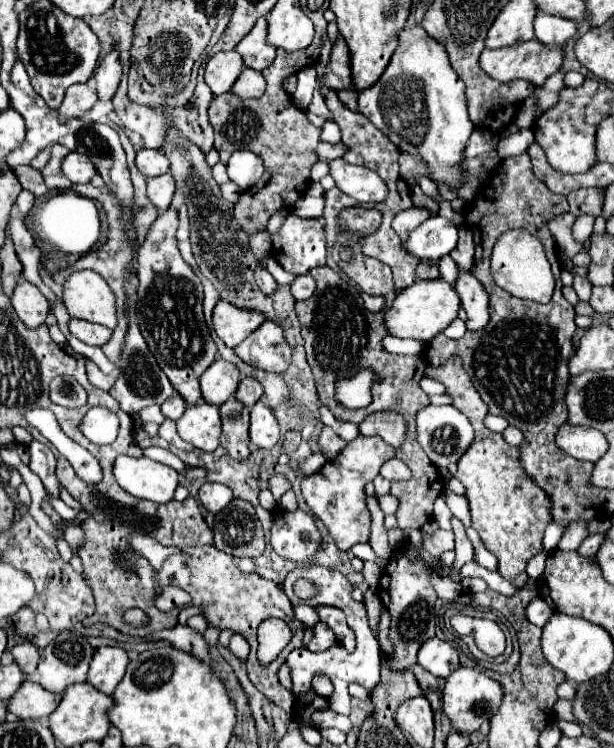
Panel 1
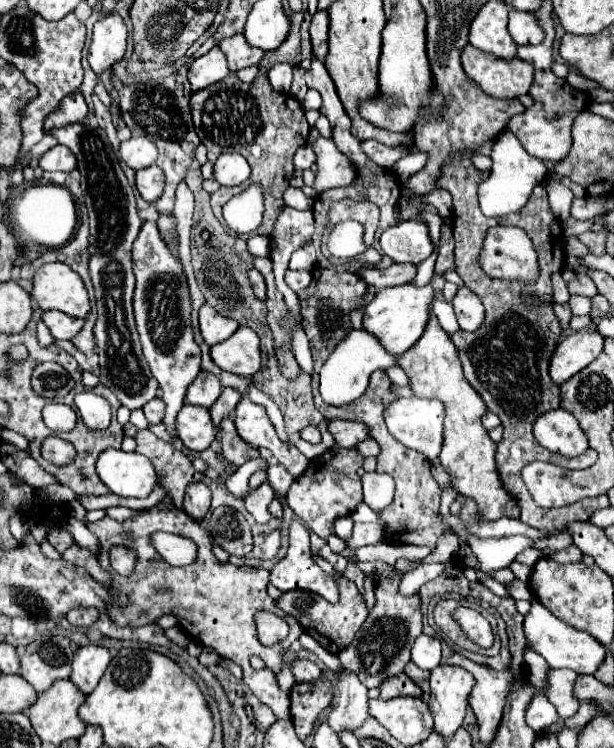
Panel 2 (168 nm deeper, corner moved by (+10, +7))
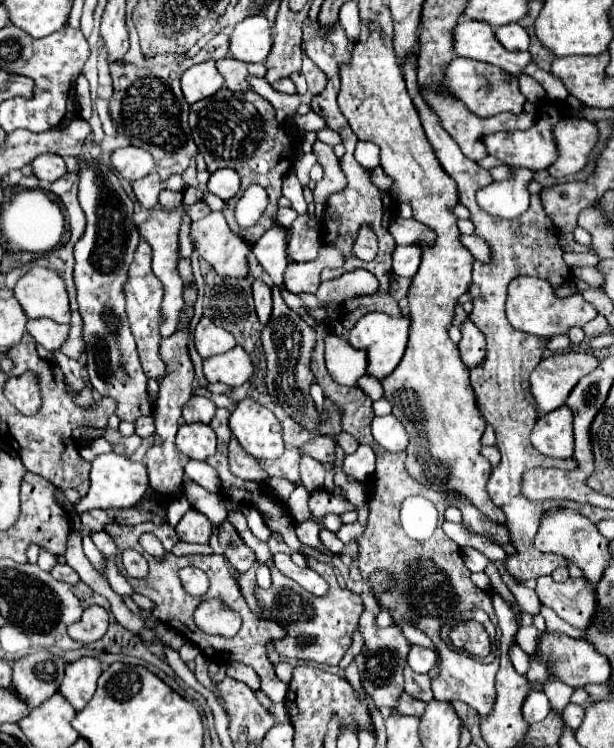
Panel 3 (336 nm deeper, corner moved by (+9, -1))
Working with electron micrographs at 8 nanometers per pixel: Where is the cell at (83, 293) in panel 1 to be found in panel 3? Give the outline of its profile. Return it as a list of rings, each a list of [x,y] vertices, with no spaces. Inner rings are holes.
[[[31,268],[17,282],[13,294],[29,318],[51,318],[59,324],[71,322],[69,294],[55,270]]]

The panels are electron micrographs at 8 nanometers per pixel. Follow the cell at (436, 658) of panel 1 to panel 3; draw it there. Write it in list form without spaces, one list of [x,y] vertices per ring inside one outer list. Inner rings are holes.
[[[411,646],[407,662],[415,672],[427,674],[437,664],[437,652],[429,650],[429,648],[423,648],[423,646]]]

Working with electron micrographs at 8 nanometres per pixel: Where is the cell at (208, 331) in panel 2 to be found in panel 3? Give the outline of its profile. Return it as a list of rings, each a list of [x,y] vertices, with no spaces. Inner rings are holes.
[[[203,316],[199,320],[193,338],[195,338],[195,348],[201,354],[201,358],[209,358],[213,354],[223,354],[237,344],[235,336],[231,336],[227,330],[215,326],[207,316]]]

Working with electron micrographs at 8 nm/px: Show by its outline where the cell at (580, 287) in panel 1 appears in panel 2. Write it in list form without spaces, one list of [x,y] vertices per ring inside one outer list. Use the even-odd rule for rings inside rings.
[[[572,296],[570,298],[570,310],[572,310],[572,314],[574,316],[584,316],[584,314],[588,314],[590,312],[590,300],[588,298],[582,298],[582,296]]]

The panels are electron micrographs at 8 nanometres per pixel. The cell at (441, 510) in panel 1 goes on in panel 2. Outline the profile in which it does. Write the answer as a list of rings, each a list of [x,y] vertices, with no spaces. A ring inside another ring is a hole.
[[[448,516],[442,518],[444,522],[448,522],[448,526],[462,538],[468,540],[474,556],[478,558],[480,564],[480,572],[486,578],[492,578],[490,574],[494,570],[506,568],[510,562],[514,562],[516,554],[532,548],[534,540],[530,538],[522,538],[522,536],[510,536],[510,538],[488,538],[488,540],[480,540],[476,536],[470,536],[466,532],[466,528],[460,524],[460,520],[456,516]]]

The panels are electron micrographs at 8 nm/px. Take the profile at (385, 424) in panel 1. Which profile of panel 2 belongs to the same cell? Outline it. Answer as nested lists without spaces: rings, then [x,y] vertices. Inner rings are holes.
[[[330,420],[328,432],[334,436],[336,444],[342,448],[354,448],[358,442],[370,438],[366,434],[366,426],[358,426],[356,422],[346,422],[346,420]]]

